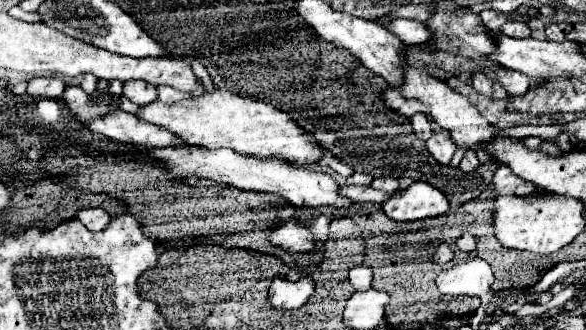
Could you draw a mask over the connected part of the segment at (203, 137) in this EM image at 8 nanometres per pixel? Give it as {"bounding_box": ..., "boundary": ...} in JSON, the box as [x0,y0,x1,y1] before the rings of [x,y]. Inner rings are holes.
{"bounding_box":[135,89,321,165],"boundary":[[[221,89],[203,93],[199,99],[193,101],[177,101],[171,105],[153,101],[139,107],[135,115],[145,123],[153,123],[157,127],[165,127],[167,131],[173,131],[173,135],[181,137],[189,145],[199,145],[205,149],[229,147],[239,155],[253,155],[261,159],[277,157],[299,165],[313,165],[321,157],[321,149],[315,143],[307,141],[307,133],[283,111],[263,101],[245,99]]]}

